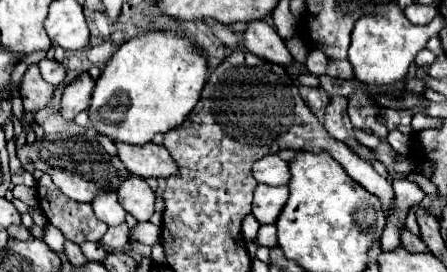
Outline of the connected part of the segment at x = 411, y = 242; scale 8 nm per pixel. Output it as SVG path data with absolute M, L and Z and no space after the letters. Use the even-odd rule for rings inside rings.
M403 228L403 232L401 232L401 246L405 246L409 252L427 252L425 242L423 242L421 238L417 238L415 234L407 232L405 228Z

